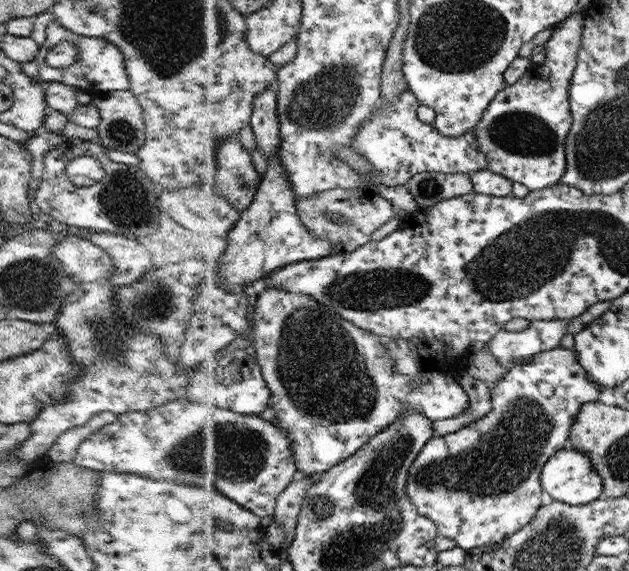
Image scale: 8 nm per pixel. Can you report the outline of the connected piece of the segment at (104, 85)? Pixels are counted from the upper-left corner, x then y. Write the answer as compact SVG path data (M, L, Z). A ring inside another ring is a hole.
M54 19L46 28L45 42L39 46L33 61L39 66L39 74L43 81L60 81L62 84L84 89L90 96L112 91L127 91L130 89L129 77L125 68L124 54L111 43L97 37L84 37L66 29ZM63 41L71 41L77 45L79 54L75 65L55 69L45 60L48 50Z

